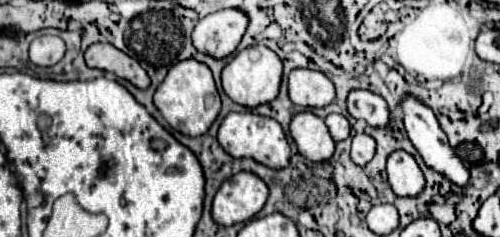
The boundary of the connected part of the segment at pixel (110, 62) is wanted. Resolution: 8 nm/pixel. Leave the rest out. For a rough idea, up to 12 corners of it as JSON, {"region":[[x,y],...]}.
{"region":[[110,43],[86,49],[88,67],[110,71],[138,89],[150,77],[126,53]]}

